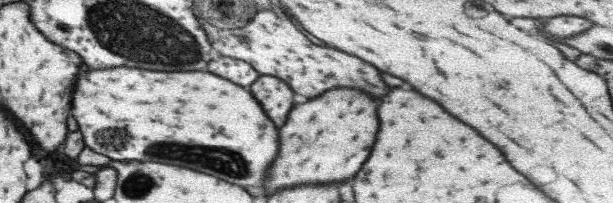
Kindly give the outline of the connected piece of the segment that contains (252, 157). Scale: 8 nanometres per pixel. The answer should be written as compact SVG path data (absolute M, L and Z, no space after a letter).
M111 67L81 73L75 83L71 105L85 145L110 160L163 161L169 165L203 171L239 187L257 187L265 183L267 169L277 155L277 127L265 119L261 105L247 89L207 71L169 73Z

